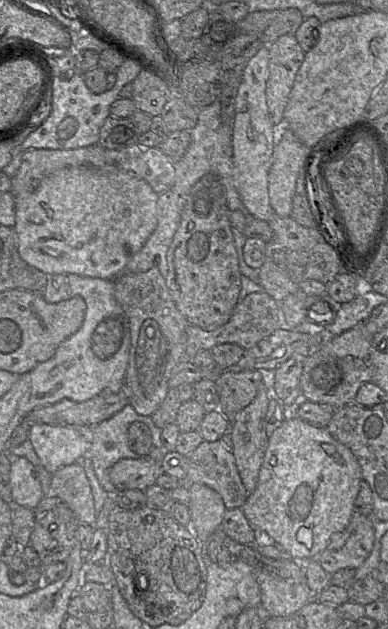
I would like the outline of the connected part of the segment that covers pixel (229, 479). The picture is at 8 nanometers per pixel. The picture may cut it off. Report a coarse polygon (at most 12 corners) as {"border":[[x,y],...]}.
{"border":[[229,430],[186,456],[187,481],[219,493],[227,509],[248,493]]}

